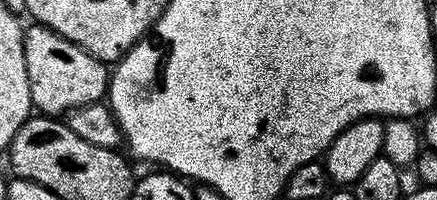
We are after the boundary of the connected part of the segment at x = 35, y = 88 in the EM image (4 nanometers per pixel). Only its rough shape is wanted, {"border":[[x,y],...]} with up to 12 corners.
{"border":[[24,27],[33,108],[101,102],[109,64],[48,27]]}

